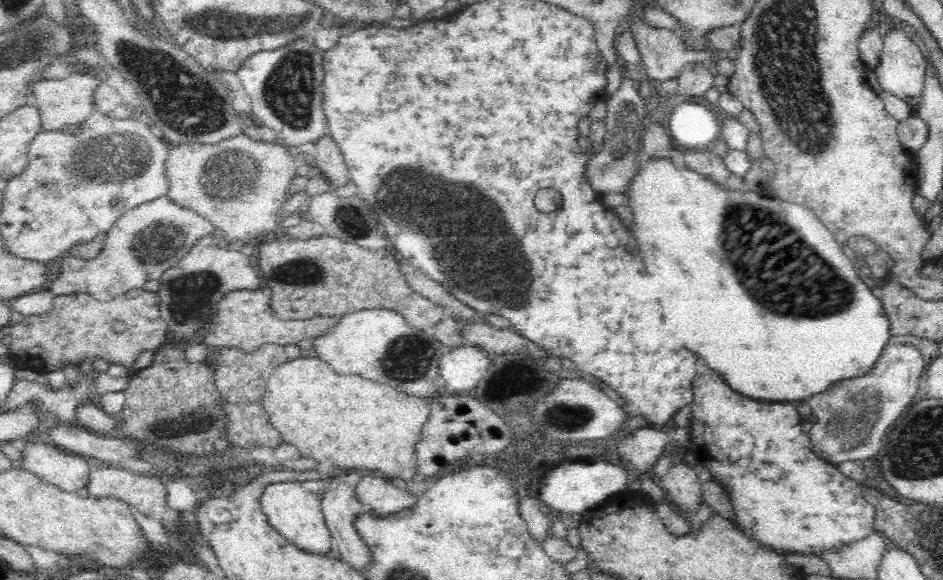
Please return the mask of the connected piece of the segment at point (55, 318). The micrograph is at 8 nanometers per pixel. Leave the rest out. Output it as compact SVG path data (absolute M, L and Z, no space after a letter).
M140 287L106 302L96 300L85 291L75 292L73 295L55 296L50 312L25 316L20 323L14 324L14 328L10 328L12 343L8 355L21 367L37 369L42 373L62 371L64 364L77 365L79 362L94 358L102 358L109 364L120 364L132 369L138 354L143 351L152 351L155 354L161 348L167 329L166 321L159 313L157 292L146 291Z

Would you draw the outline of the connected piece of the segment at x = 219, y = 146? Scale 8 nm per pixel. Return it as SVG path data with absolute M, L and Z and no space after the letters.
M249 133L220 140L216 144L173 142L165 164L165 175L169 180L169 191L166 195L181 208L194 210L199 216L208 218L216 228L226 234L226 242L246 242L258 234L272 232L278 224L278 210L288 200L286 193L298 168L295 157L290 155L286 147L279 140L264 142Z

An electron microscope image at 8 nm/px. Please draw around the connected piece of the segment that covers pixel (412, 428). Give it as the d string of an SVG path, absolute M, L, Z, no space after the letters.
M296 358L272 370L262 401L270 424L278 430L282 442L296 446L303 457L314 458L318 463L330 460L337 468L374 470L385 477L412 482L418 466L414 448L430 416L428 400L360 376L338 376L318 358Z

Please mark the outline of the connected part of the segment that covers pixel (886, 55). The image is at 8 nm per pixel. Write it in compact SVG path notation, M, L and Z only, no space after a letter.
M891 29L883 36L883 49L880 54L880 64L873 69L883 90L887 90L907 101L910 106L918 104L922 96L926 80L926 58L910 37L900 29Z

